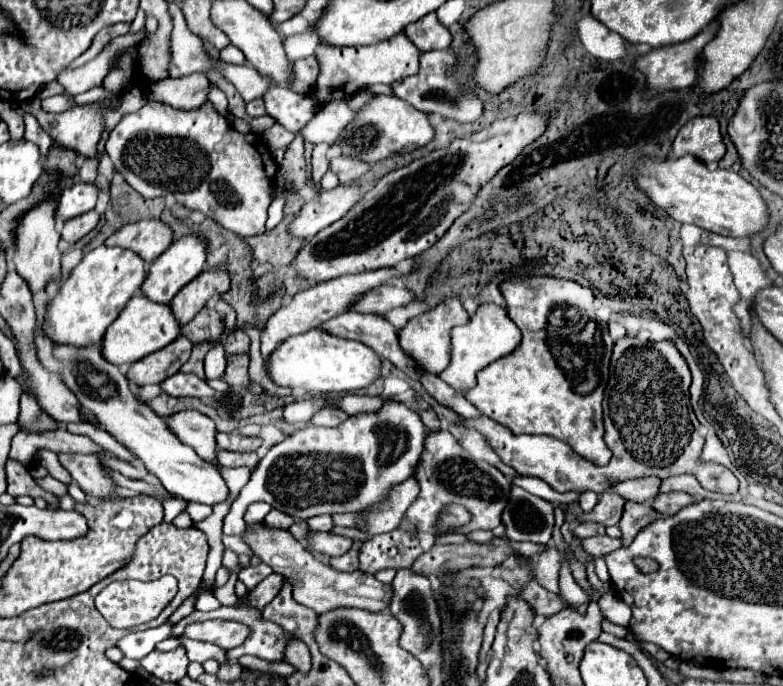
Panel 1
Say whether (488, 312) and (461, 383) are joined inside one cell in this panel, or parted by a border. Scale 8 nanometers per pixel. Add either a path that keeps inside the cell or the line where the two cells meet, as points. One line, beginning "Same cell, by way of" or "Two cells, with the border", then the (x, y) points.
Same cell, by way of (482, 345)

